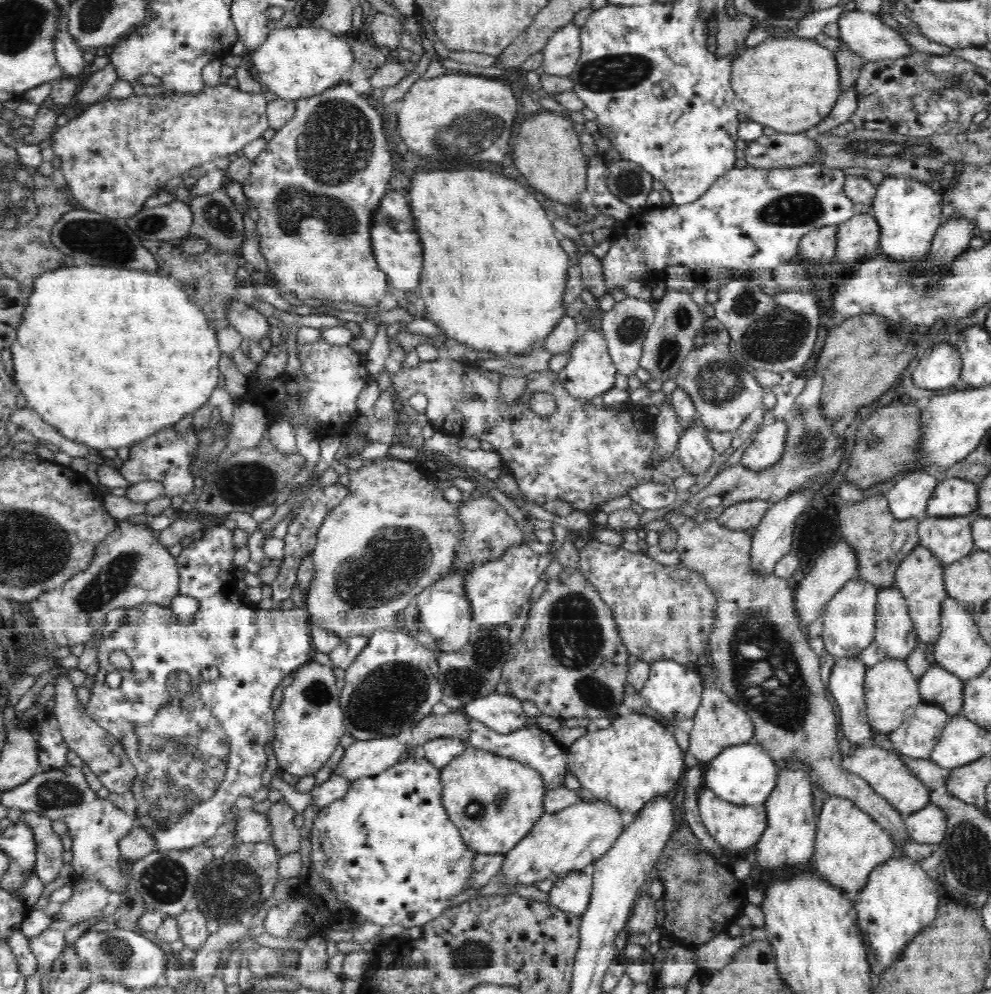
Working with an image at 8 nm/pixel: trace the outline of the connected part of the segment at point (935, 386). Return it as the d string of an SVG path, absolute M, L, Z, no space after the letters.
M947 342L932 343L912 373L912 382L921 389L947 391L961 378L961 354Z

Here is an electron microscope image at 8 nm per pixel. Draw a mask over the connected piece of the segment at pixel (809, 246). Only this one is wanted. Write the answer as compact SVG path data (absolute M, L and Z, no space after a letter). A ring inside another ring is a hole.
M826 226L805 234L799 243L800 254L804 261L810 266L832 262L835 257L838 229L836 226Z

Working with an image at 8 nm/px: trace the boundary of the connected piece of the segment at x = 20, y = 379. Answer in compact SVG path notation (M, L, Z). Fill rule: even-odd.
M66 266L56 270L44 271L35 279L28 304L24 310L16 340L11 344L15 384L24 394L27 405L35 410L48 424L58 429L60 434L76 442L84 442L92 450L95 448L122 448L132 446L138 440L144 440L163 428L174 427L186 414L195 412L208 402L218 384L222 384L219 360L222 352L219 347L216 330L208 325L208 318L184 291L184 285L176 279L160 276L156 273L135 271L110 266Z

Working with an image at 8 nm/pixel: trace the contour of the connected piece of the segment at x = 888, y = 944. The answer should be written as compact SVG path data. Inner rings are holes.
M897 854L876 867L868 877L867 883L856 892L853 904L858 916L858 925L863 933L868 962L872 974L880 972L916 932L926 928L937 915L938 888L936 881L928 877L926 871L914 859Z

